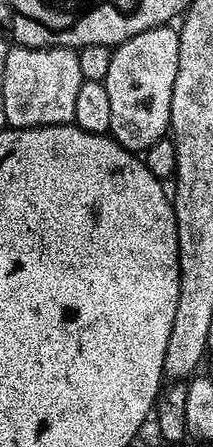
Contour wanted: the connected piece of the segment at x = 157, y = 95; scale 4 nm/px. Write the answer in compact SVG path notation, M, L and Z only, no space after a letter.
M170 24L153 26L113 47L113 51L105 81L112 108L110 134L125 150L145 152L156 140L167 137L170 129L172 84L176 84L180 60L178 31Z

